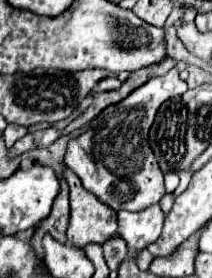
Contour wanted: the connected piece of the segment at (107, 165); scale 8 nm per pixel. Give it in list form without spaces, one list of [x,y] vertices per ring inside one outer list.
[[[176,67],[162,77],[152,77],[120,103],[106,107],[96,119],[90,121],[88,129],[84,129],[82,135],[70,139],[64,157],[66,165],[80,177],[82,185],[90,193],[94,193],[114,211],[142,211],[158,203],[166,193],[164,173],[150,149],[148,131],[160,105],[166,99],[182,95],[184,91],[188,91],[188,85],[184,79],[180,79]]]

